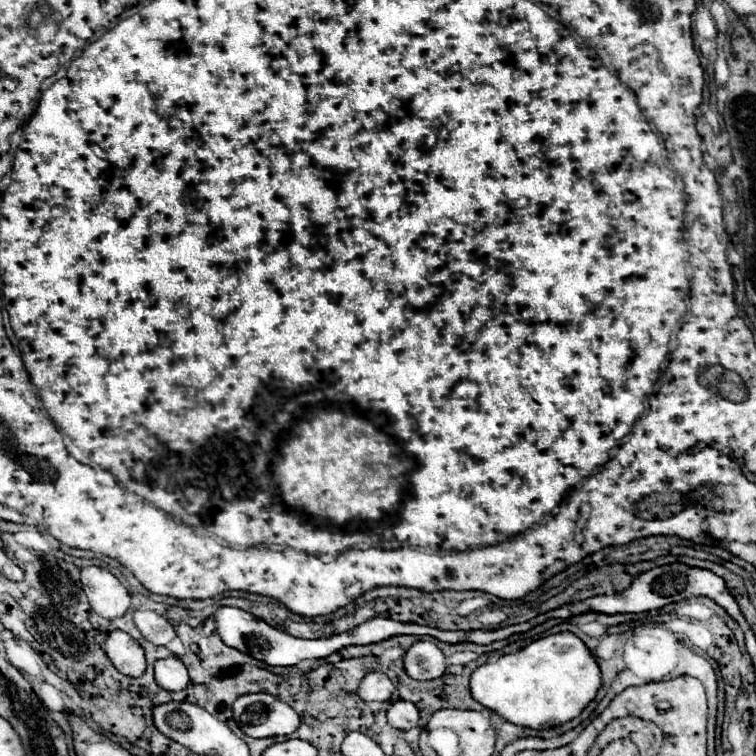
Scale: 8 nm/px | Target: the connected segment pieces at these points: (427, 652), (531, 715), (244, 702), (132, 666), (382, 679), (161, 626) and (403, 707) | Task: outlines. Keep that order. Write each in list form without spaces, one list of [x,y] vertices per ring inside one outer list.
[[[417,641],[405,653],[405,671],[417,681],[437,679],[447,669],[447,657],[431,641]]]
[[[555,633],[531,641],[517,653],[477,667],[471,675],[471,695],[483,707],[515,725],[549,729],[575,719],[601,687],[601,669],[587,645],[573,633]]]
[[[269,693],[241,695],[233,703],[233,717],[249,737],[287,737],[301,725],[299,713]]]
[[[125,631],[109,633],[103,649],[119,673],[129,677],[141,677],[145,673],[147,669],[145,653],[141,645]]]
[[[367,673],[357,689],[357,695],[363,699],[363,701],[389,701],[391,695],[393,695],[395,687],[391,683],[391,679],[385,675],[385,673]]]
[[[137,609],[133,615],[133,621],[141,631],[141,635],[153,645],[167,645],[175,637],[173,625],[165,617],[157,615],[155,611]]]
[[[395,701],[387,711],[389,725],[397,729],[413,729],[419,725],[419,709],[411,701]]]

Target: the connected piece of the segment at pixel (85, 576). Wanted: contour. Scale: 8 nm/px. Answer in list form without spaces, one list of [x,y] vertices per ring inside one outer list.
[[[101,567],[81,569],[81,585],[93,611],[105,619],[117,619],[129,609],[129,593],[119,579]]]

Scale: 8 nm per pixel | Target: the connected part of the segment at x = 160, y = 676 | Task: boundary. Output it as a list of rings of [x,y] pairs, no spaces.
[[[171,655],[155,663],[155,681],[167,691],[181,691],[189,685],[189,673],[181,659]]]

